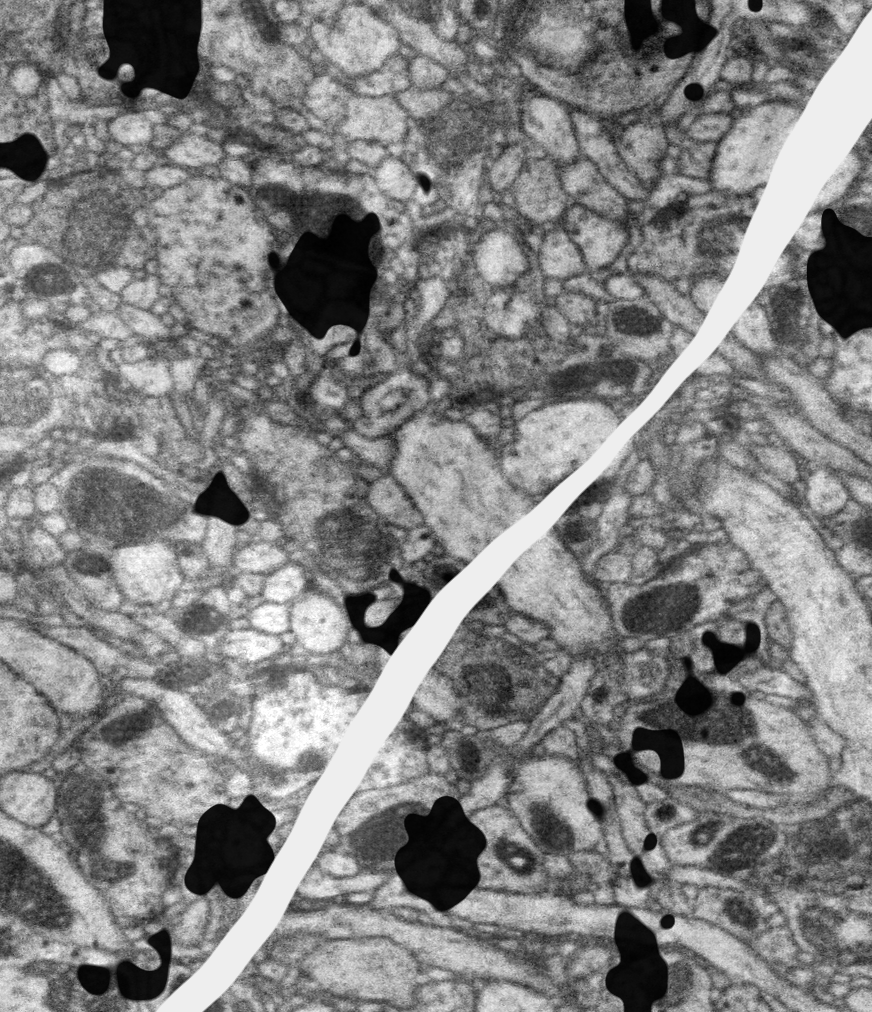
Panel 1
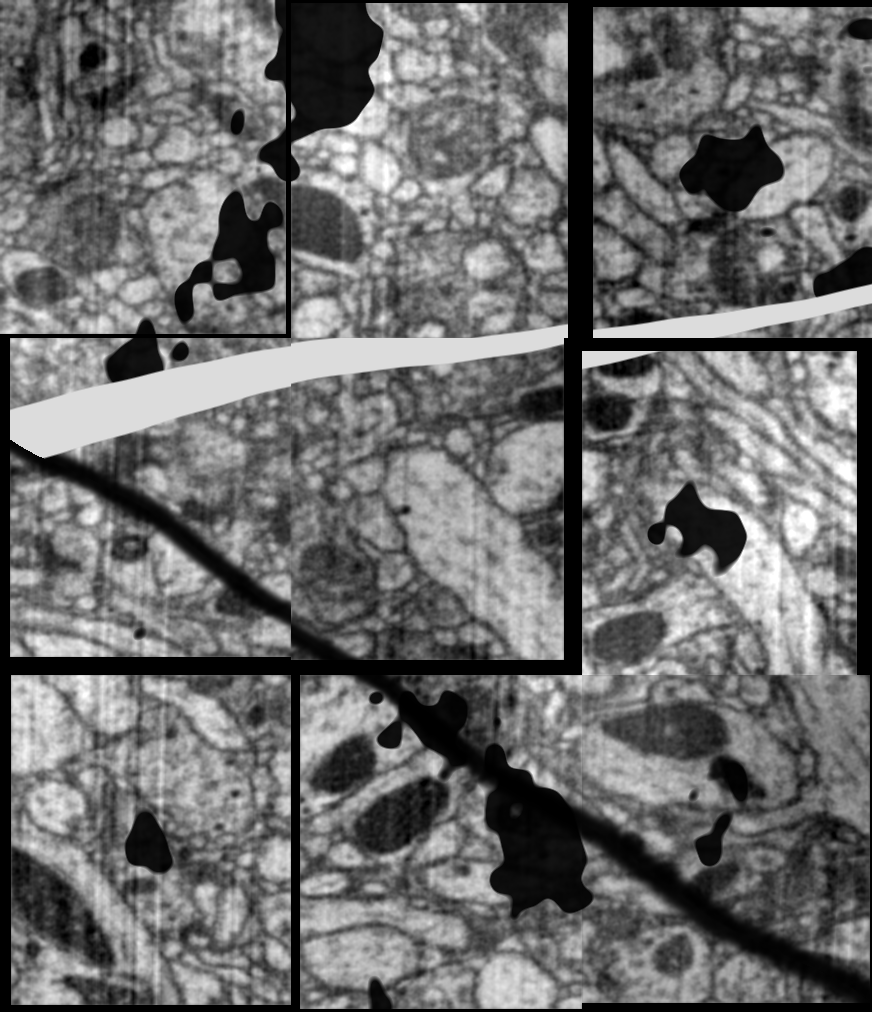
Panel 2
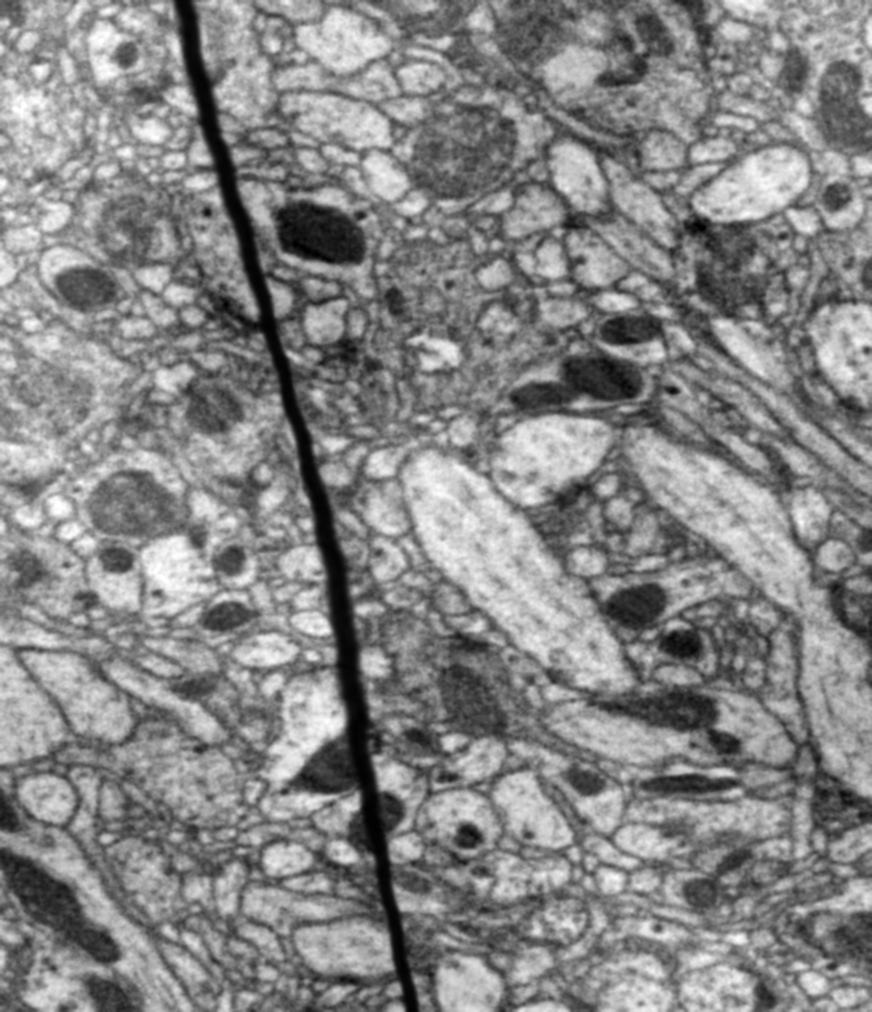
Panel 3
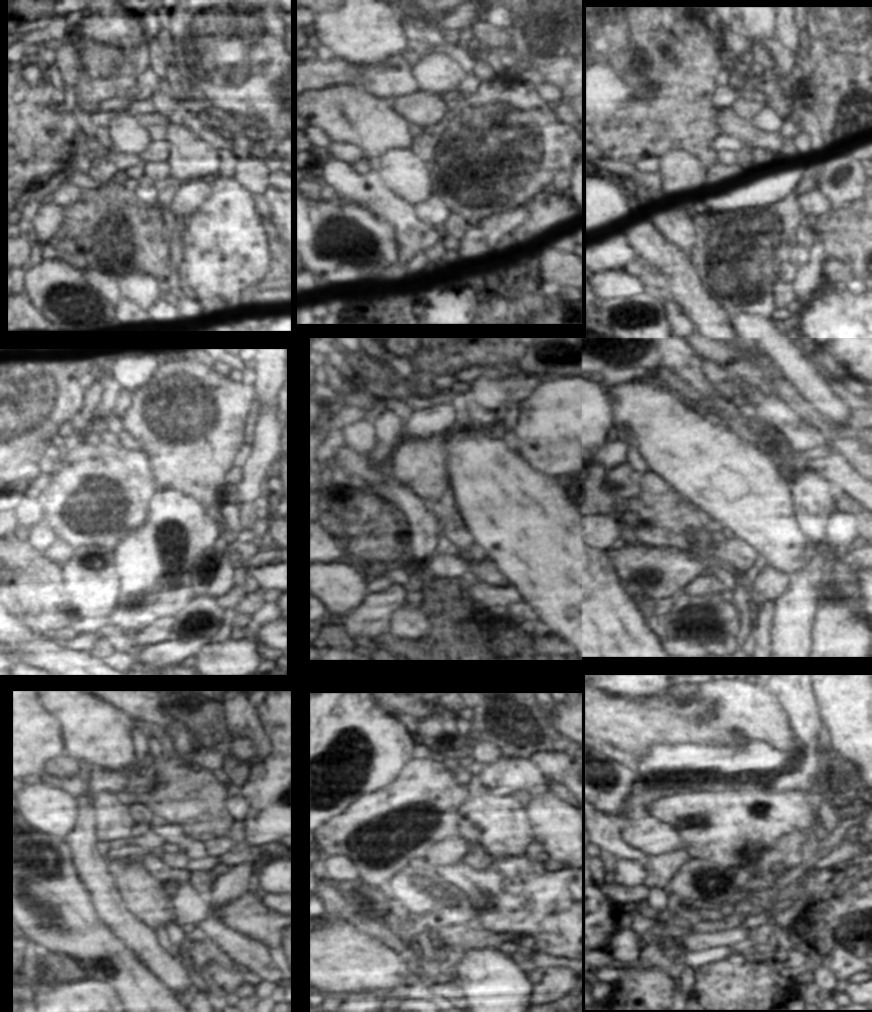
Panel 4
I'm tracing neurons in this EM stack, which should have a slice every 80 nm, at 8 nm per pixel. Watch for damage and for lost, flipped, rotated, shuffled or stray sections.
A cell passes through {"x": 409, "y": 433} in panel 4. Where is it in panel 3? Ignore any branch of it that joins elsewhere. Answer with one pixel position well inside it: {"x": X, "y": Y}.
{"x": 383, "y": 463}

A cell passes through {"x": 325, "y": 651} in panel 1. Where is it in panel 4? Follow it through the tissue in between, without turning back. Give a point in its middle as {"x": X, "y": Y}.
{"x": 341, "y": 588}

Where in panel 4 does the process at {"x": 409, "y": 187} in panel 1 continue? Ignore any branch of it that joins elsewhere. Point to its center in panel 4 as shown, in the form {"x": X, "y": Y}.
{"x": 404, "y": 172}

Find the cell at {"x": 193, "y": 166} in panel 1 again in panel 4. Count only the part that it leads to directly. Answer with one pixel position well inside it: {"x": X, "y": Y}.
{"x": 189, "y": 158}

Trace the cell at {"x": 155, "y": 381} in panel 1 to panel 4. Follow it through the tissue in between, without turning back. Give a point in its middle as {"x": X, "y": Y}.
{"x": 131, "y": 372}

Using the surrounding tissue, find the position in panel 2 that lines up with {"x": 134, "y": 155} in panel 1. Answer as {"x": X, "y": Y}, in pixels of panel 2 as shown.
{"x": 127, "y": 157}

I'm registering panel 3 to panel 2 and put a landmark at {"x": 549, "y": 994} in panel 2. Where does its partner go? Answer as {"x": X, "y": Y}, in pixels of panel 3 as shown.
{"x": 509, "y": 1002}

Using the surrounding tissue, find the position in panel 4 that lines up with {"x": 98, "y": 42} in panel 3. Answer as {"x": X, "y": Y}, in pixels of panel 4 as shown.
{"x": 85, "y": 45}

